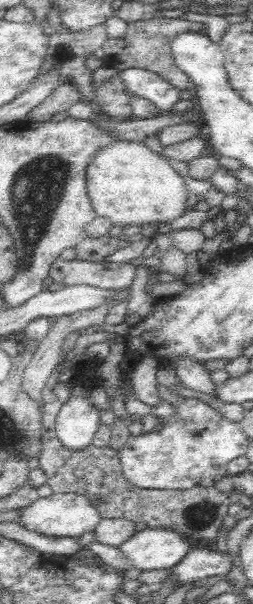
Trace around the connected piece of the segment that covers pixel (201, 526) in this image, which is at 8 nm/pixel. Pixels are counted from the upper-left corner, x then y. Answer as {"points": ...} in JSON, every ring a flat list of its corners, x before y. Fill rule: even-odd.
{"points":[[70,356,62,359,54,367,42,390,39,463,46,474,46,483,50,485,52,491,74,492,84,495,94,503,93,506,97,508,102,518,124,517,134,523,144,521,144,523,147,523,147,527,169,527,181,533,196,545,203,544,209,539,215,539,216,531,220,529,224,517,229,515,228,507,231,502,227,493,210,485,180,490,142,489,125,478,118,450,110,447,96,447,90,444,76,453,66,450,62,446,60,440,56,438,55,421,63,403,58,401,53,389,59,382,62,373,73,366],[76,457,78,457,78,471,68,471,70,467,74,467]]}

